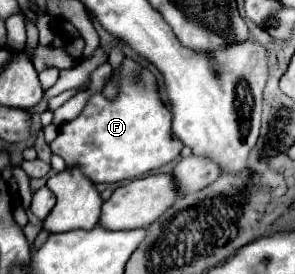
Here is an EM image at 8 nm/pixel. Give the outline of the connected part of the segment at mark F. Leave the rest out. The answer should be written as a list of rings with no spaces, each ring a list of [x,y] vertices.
[[[124,58],[122,70],[120,70],[120,94],[116,100],[106,100],[102,94],[94,94],[82,114],[58,128],[56,140],[50,144],[52,152],[62,156],[68,166],[80,166],[80,170],[92,180],[92,182],[120,182],[120,180],[132,180],[136,176],[148,174],[152,170],[158,170],[160,166],[172,162],[184,144],[172,134],[170,128],[172,114],[162,104],[158,86],[154,80],[154,74],[140,64],[136,64],[130,58]]]

